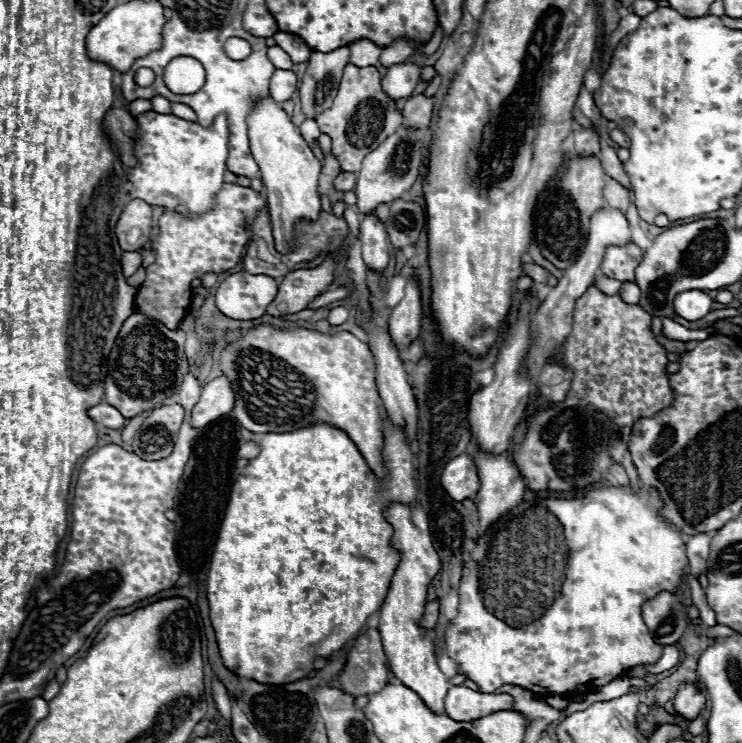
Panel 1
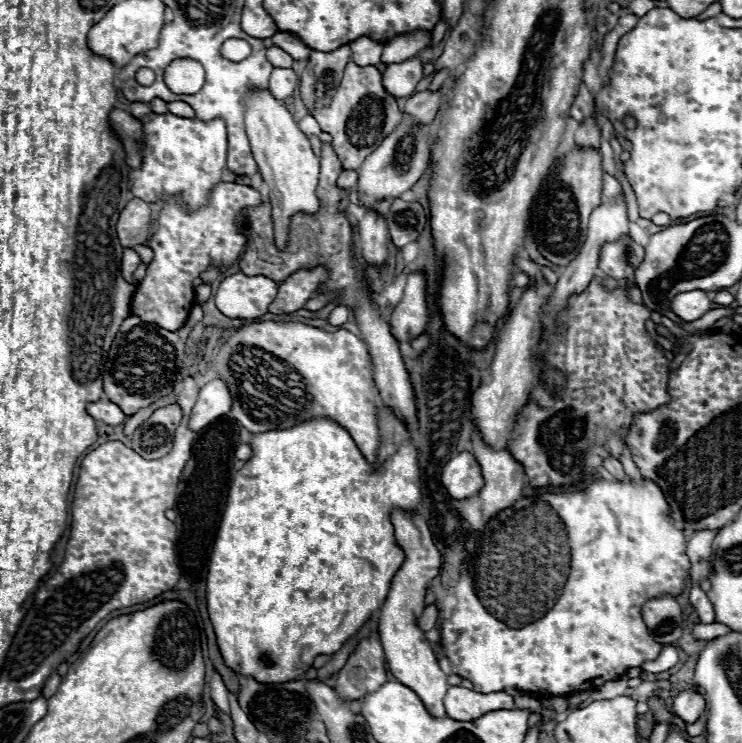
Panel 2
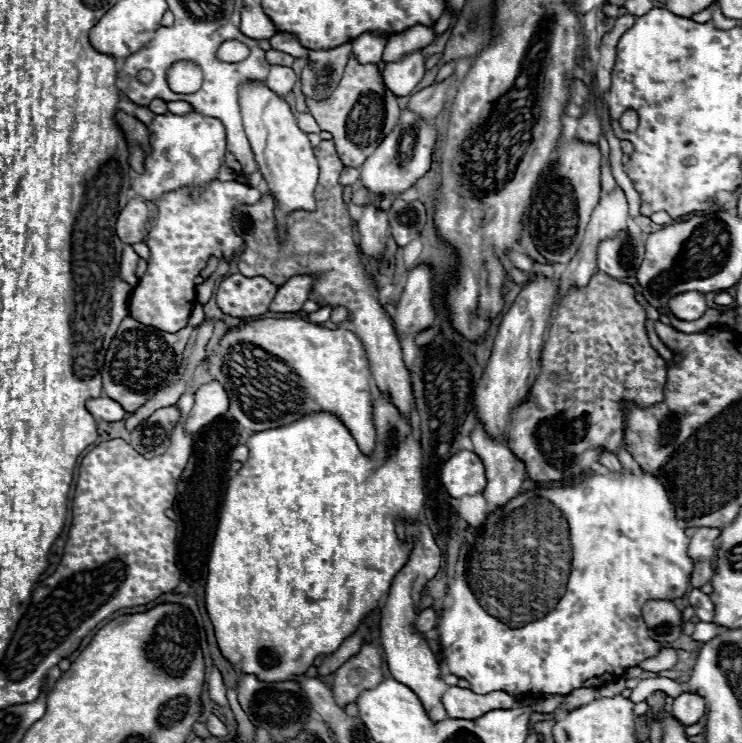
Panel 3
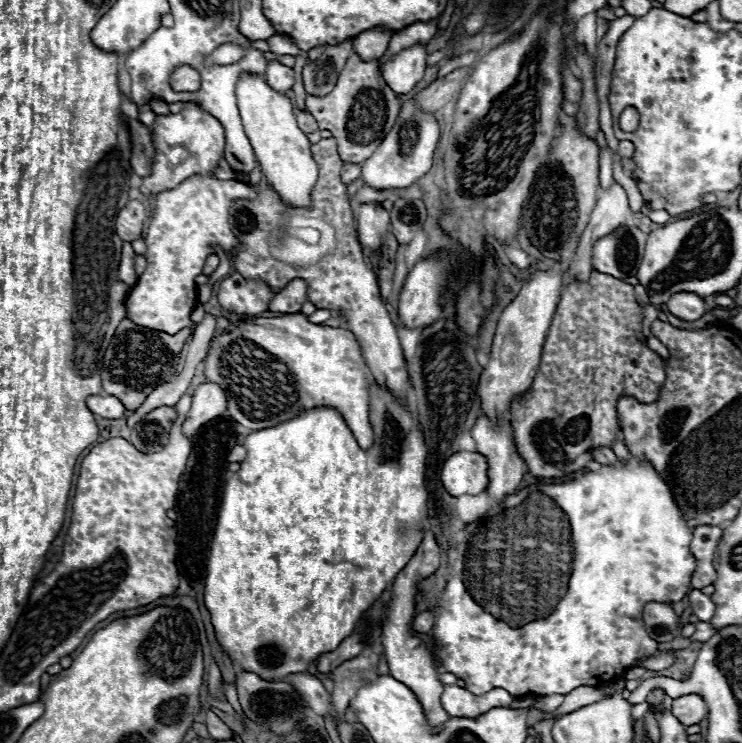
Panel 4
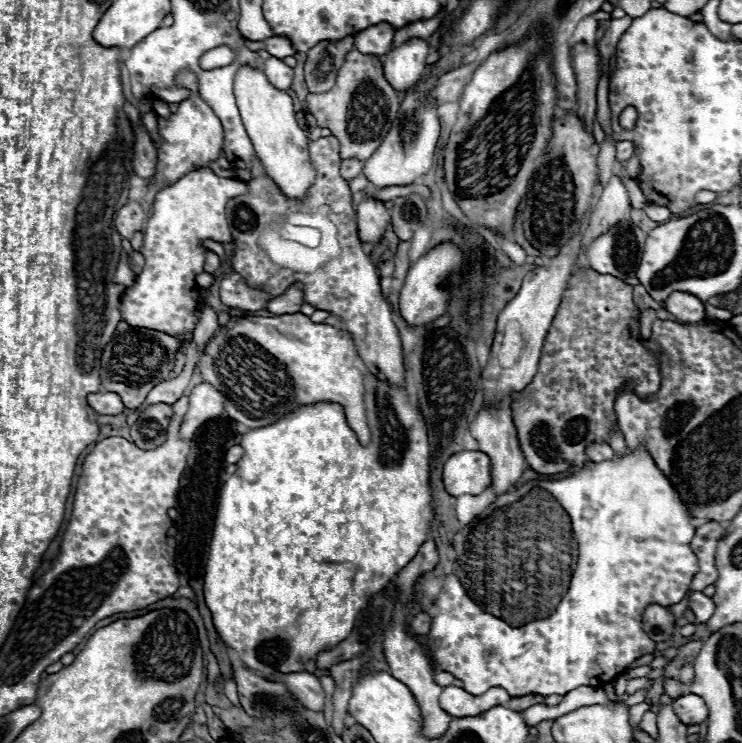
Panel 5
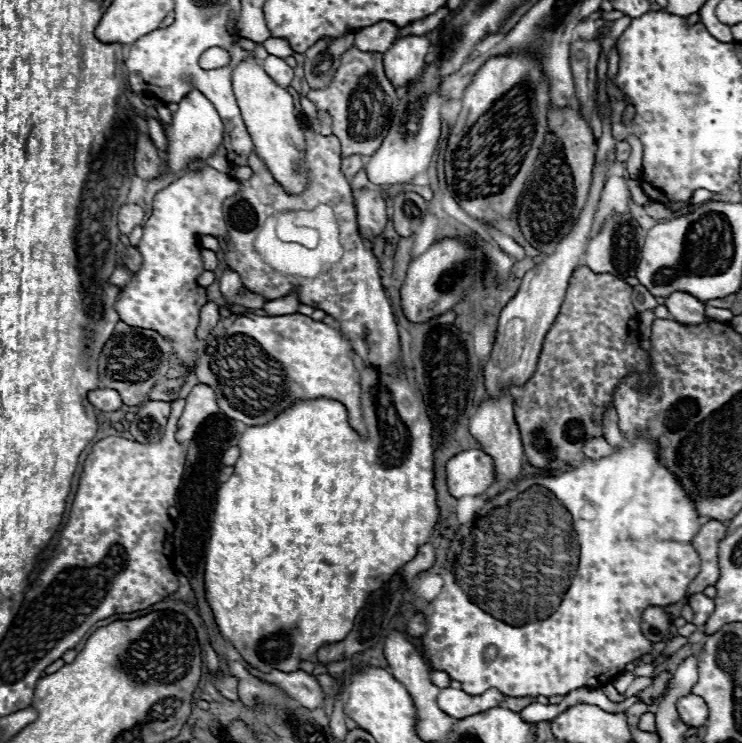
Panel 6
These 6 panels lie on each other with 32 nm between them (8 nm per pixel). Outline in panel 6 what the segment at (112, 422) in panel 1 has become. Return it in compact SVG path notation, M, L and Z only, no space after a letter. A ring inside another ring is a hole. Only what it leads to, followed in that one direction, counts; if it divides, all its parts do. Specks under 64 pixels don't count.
M102 388L102 390L92 390L88 392L88 400L94 408L102 410L102 412L116 412L122 408L122 400L118 396L116 390L108 390L108 388Z

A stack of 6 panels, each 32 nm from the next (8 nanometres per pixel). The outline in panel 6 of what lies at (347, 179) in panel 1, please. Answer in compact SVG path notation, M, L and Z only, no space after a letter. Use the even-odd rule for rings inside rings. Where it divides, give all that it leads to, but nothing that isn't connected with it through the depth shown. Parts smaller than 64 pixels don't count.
M348 156L348 158L342 160L342 172L344 172L346 178L356 176L362 168L364 168L364 162L362 162L360 156Z

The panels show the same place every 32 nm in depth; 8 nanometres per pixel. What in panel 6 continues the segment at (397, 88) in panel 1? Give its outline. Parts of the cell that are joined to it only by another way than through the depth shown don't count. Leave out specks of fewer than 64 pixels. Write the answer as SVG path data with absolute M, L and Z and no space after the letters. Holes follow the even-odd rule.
M406 36L390 46L384 54L384 70L396 88L412 84L424 70L424 58L430 42L426 36Z

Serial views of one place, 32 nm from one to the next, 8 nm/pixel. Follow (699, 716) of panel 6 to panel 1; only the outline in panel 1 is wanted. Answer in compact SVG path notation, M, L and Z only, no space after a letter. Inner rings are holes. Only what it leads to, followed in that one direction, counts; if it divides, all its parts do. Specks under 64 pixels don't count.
M684 682L678 688L678 694L674 698L674 708L680 716L692 720L696 718L706 706L706 696L698 690L698 684L694 682Z

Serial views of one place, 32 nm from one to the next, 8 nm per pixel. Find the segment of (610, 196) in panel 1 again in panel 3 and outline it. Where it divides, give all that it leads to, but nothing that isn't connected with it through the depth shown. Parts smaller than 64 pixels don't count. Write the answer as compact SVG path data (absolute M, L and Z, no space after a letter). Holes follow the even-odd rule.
M602 164L602 192L608 194L608 192L614 192L616 188L618 188L618 184L616 184L616 180L614 180L614 176L612 176L612 172L610 172L610 168Z

